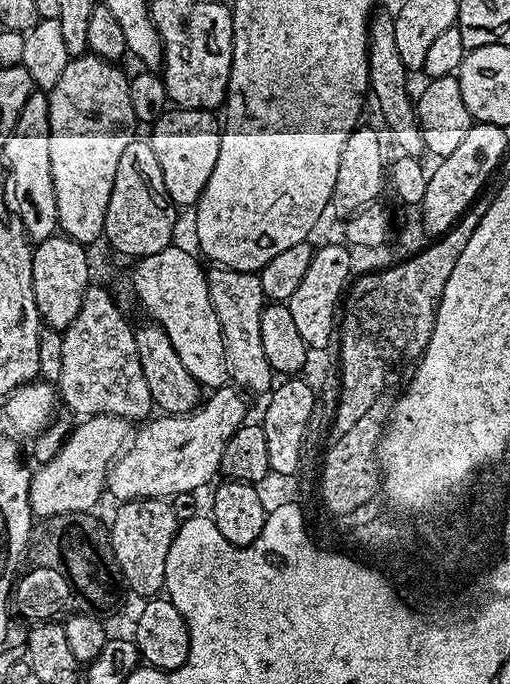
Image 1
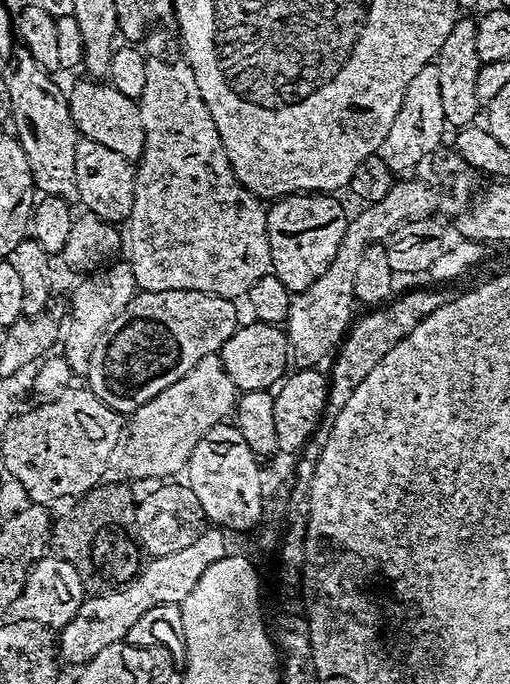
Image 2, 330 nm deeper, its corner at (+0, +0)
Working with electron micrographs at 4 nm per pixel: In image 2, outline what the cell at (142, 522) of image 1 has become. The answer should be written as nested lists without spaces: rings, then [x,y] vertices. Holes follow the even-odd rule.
[[[176,482],[161,483],[164,484],[161,488],[154,489],[136,506],[136,538],[141,549],[152,558],[186,550],[186,546],[190,546],[190,542],[194,542],[206,530],[202,502],[198,502],[194,490],[190,490],[184,482],[172,483]]]

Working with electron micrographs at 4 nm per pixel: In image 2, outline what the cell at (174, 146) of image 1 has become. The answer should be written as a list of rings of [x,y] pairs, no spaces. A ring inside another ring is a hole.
[[[92,78],[83,79],[72,89],[69,87],[66,92],[70,114],[76,123],[77,132],[83,139],[102,142],[102,146],[122,154],[122,158],[133,162],[139,161],[144,155],[146,142],[139,103],[126,98],[126,94],[118,94],[118,90],[114,90],[107,82],[97,82]]]

